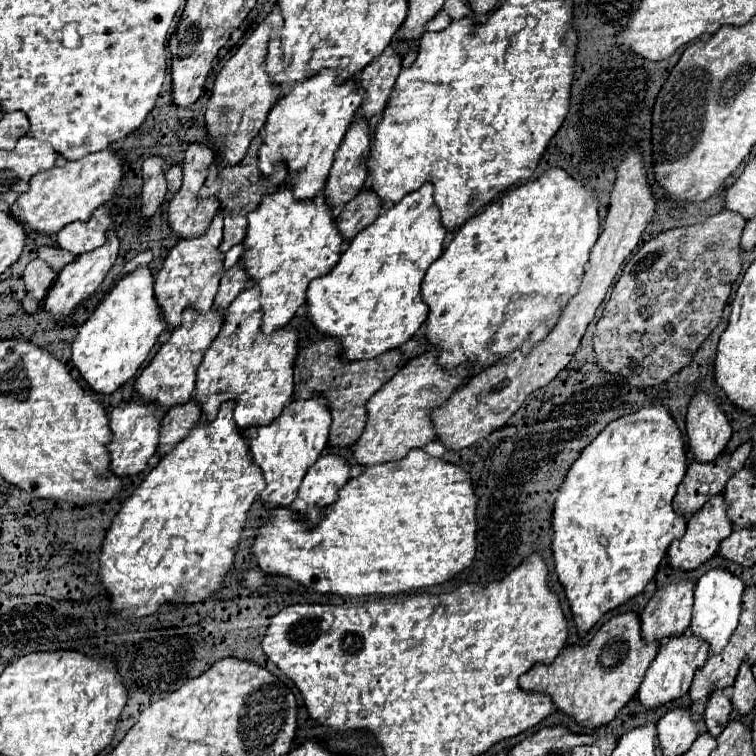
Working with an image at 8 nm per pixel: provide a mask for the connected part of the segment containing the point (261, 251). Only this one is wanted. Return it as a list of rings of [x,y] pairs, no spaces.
[[[283,184],[275,194],[269,194],[263,198],[261,206],[249,214],[249,226],[247,226],[247,238],[243,240],[243,254],[239,262],[243,262],[243,268],[247,270],[247,276],[261,288],[261,310],[263,310],[263,328],[279,330],[289,324],[289,320],[295,316],[297,308],[305,304],[305,292],[313,278],[325,276],[331,272],[331,268],[337,264],[341,256],[343,238],[337,230],[335,220],[331,218],[331,208],[327,202],[317,206],[315,202],[299,202],[293,198],[293,192]]]

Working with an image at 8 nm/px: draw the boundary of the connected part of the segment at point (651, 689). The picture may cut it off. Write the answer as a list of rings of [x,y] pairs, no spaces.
[[[685,632],[681,636],[673,636],[669,638],[667,642],[663,642],[659,646],[659,654],[657,658],[651,662],[647,674],[645,674],[645,680],[639,688],[639,702],[647,708],[647,710],[655,710],[659,706],[665,706],[669,704],[671,700],[677,700],[681,696],[685,696],[689,692],[689,686],[693,682],[693,676],[697,670],[701,670],[703,662],[709,658],[707,654],[707,642],[699,640],[699,638],[693,638],[691,632]]]

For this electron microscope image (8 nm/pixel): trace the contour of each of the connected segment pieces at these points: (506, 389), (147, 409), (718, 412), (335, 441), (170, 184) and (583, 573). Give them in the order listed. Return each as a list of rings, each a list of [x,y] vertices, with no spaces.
[[[633,148],[617,168],[617,182],[611,192],[609,214],[603,232],[597,244],[593,246],[581,288],[565,306],[561,320],[551,330],[551,334],[527,356],[519,356],[519,352],[513,352],[511,358],[509,356],[505,358],[507,362],[477,372],[461,388],[457,388],[443,406],[431,410],[431,422],[437,440],[445,448],[463,450],[473,442],[477,442],[479,438],[487,438],[491,432],[503,428],[505,422],[521,408],[521,404],[531,392],[547,386],[571,362],[573,354],[579,348],[581,336],[587,330],[587,324],[593,320],[597,308],[605,300],[605,294],[613,284],[615,274],[619,272],[627,256],[635,250],[643,230],[653,218],[653,212],[655,212],[655,200],[651,198],[651,186],[645,176],[641,154],[637,148]]]
[[[129,400],[125,408],[117,408],[111,412],[111,422],[109,428],[113,432],[113,440],[107,444],[107,452],[111,456],[109,472],[115,476],[131,476],[139,474],[145,466],[147,460],[155,454],[157,444],[159,444],[159,410],[153,404],[143,404],[139,400]]]
[[[705,392],[693,396],[687,412],[687,444],[697,462],[713,462],[727,446],[733,430],[717,400]]]
[[[321,338],[313,342],[311,346],[305,346],[299,350],[295,360],[295,392],[293,398],[313,398],[323,396],[327,398],[327,406],[333,418],[331,430],[329,430],[329,446],[345,448],[351,446],[363,432],[367,422],[367,400],[385,384],[389,378],[399,372],[403,366],[399,350],[385,352],[373,360],[359,360],[359,362],[343,362],[339,354],[339,342],[335,338]]]
[[[171,166],[167,172],[165,172],[165,180],[167,180],[167,188],[169,192],[177,192],[179,186],[181,186],[181,178],[183,178],[183,172],[181,172],[181,166]]]
[[[665,406],[641,408],[635,414],[629,414],[629,416],[623,416],[619,420],[611,422],[581,452],[577,462],[571,466],[569,474],[565,476],[565,480],[563,480],[559,492],[557,492],[557,500],[555,500],[555,508],[553,508],[553,542],[551,542],[551,552],[553,552],[555,572],[559,576],[559,582],[561,582],[563,590],[565,590],[565,596],[569,600],[569,606],[571,606],[571,612],[573,612],[573,622],[575,622],[575,628],[577,628],[579,636],[585,636],[601,620],[603,614],[607,614],[609,610],[625,604],[633,596],[641,594],[643,588],[647,586],[647,582],[655,576],[655,572],[657,572],[663,556],[667,554],[667,548],[673,542],[673,538],[681,538],[683,536],[683,530],[687,528],[687,520],[681,514],[675,514],[675,510],[671,506],[671,500],[673,500],[673,496],[677,492],[677,486],[681,484],[681,480],[685,476],[685,470],[687,470],[687,456],[685,456],[685,446],[683,446],[683,440],[681,440],[681,432],[675,426],[675,420],[671,418],[671,414],[669,414],[669,410]]]

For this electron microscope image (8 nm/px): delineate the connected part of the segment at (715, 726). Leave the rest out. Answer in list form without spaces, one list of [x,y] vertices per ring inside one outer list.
[[[717,690],[711,694],[711,698],[707,700],[707,706],[705,706],[707,732],[713,738],[717,738],[729,720],[731,720],[731,700],[725,696],[725,692]]]

